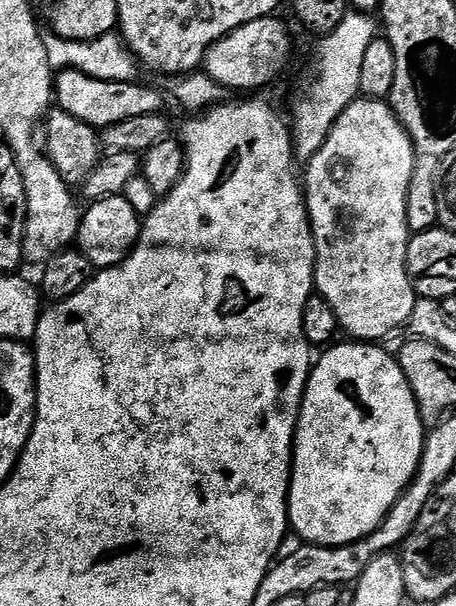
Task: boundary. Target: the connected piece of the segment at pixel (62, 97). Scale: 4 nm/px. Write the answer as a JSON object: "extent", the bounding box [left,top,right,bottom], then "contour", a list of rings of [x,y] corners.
{"extent":[53,68,163,130],"contour":[[[72,68],[62,69],[53,80],[53,96],[58,107],[88,124],[90,128],[102,130],[117,122],[125,122],[129,118],[137,118],[137,114],[153,114],[163,112],[163,96],[155,88],[146,88],[140,82],[122,80],[109,82],[101,78],[93,78],[84,72]]]}

